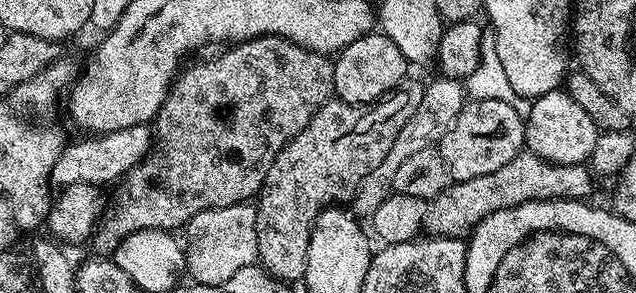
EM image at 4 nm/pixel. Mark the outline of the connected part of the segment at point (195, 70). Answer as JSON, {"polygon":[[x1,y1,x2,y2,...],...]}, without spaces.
{"polygon":[[257,36,251,40,240,40,236,44,223,47,219,52,222,52,219,56,210,56,207,60,196,61,195,64,187,63,175,76,174,83,171,84,158,115,152,121,154,137,150,151,135,168,128,170,126,175,113,185,114,193,109,193,108,203,104,209,105,219,96,228,98,231,98,258,106,258,117,253,118,244,134,232,175,230,174,228,182,230,185,229,189,220,196,218,196,214,200,214,204,210,232,206,257,197,262,190,262,183,276,154,280,154,280,150,284,150,286,143,296,134,300,134,300,130,304,130,304,126,324,107,326,101,334,96,333,63,323,53,308,50,296,42,286,40,283,36]]}

